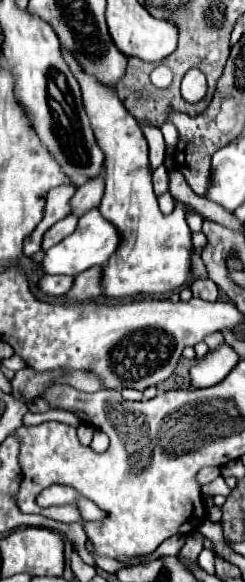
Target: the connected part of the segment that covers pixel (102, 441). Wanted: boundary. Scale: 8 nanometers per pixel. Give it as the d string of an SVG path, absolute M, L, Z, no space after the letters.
M95 431L93 439L90 443L90 447L94 449L94 451L101 453L107 450L109 446L109 438L102 431Z

